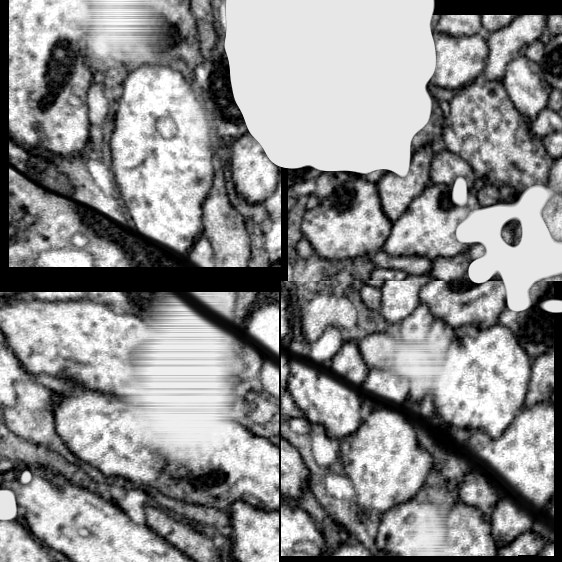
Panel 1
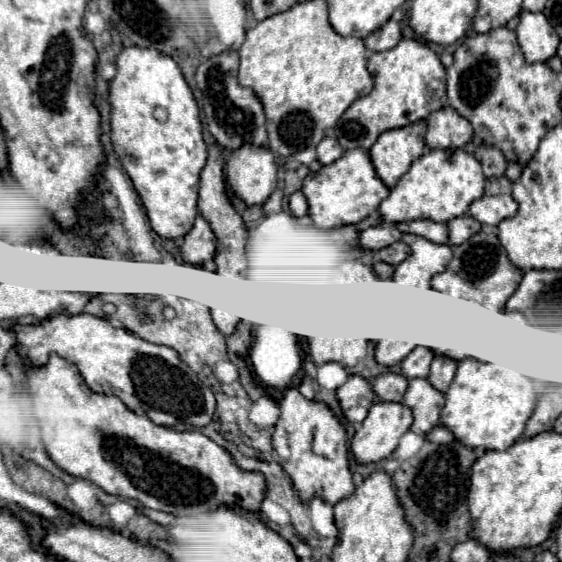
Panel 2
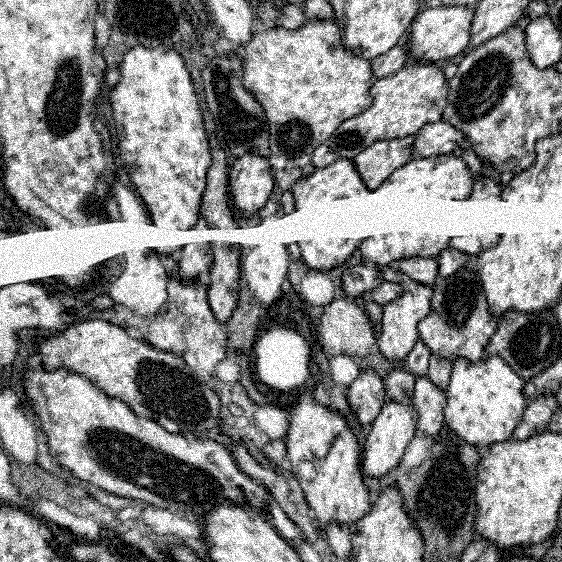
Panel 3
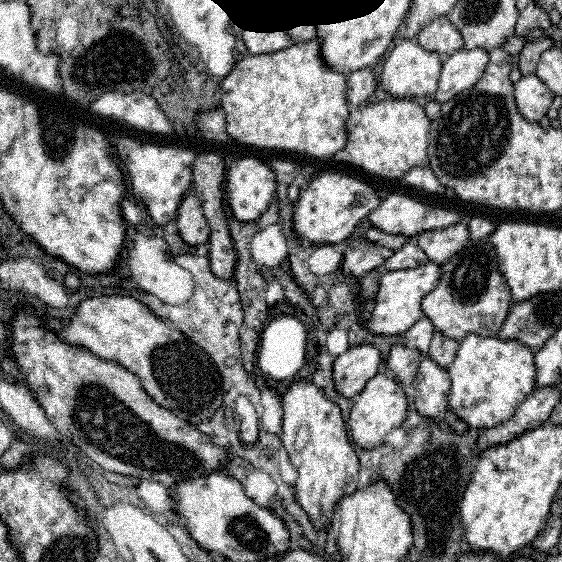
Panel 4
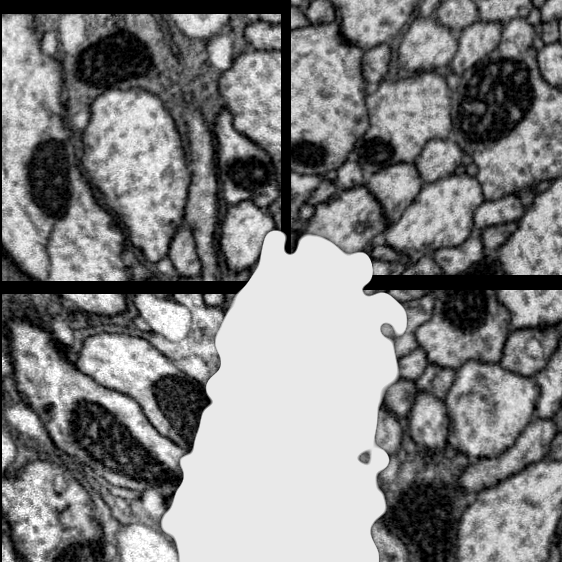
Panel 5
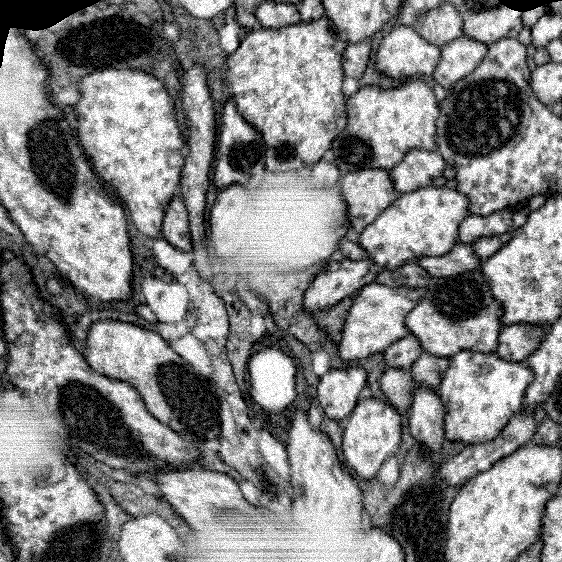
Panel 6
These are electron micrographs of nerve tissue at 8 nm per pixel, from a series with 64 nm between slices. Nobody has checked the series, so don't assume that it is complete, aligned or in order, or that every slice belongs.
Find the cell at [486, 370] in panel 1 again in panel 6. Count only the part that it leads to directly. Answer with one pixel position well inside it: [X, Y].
[482, 394]

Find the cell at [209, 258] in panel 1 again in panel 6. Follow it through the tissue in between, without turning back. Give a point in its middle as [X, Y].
[175, 230]

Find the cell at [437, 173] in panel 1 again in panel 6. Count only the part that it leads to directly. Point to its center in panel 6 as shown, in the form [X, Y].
[420, 168]

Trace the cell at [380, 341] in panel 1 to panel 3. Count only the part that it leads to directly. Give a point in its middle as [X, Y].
[400, 385]

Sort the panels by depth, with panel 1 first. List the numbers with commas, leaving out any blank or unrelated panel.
1, 2, 3, 4, 5, 6

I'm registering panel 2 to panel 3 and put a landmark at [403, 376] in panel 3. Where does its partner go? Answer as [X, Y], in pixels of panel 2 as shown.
[394, 385]

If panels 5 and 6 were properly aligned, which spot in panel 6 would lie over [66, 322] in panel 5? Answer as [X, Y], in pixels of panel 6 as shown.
[65, 301]

